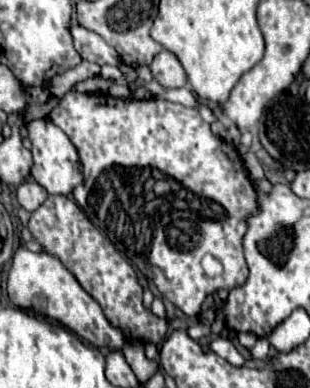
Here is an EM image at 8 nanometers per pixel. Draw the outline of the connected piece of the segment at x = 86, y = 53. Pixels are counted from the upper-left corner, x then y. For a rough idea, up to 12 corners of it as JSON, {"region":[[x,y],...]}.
{"region":[[71,26],[83,60],[119,66],[119,54],[99,34]]}

